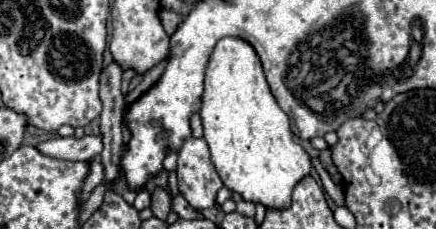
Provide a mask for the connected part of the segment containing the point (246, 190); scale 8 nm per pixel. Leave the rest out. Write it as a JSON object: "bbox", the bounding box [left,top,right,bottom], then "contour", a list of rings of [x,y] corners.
{"bbox":[200,37,312,209],"contour":[[[224,37],[214,47],[206,69],[200,117],[204,123],[204,141],[210,147],[210,159],[224,187],[240,193],[244,201],[288,209],[292,189],[300,179],[310,175],[312,161],[294,141],[290,119],[274,101],[262,63],[246,41]]]}

